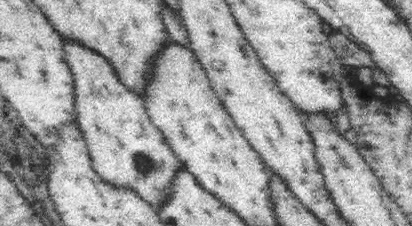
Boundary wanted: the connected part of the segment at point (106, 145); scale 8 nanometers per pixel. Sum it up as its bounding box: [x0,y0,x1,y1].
[63,38,180,207]

